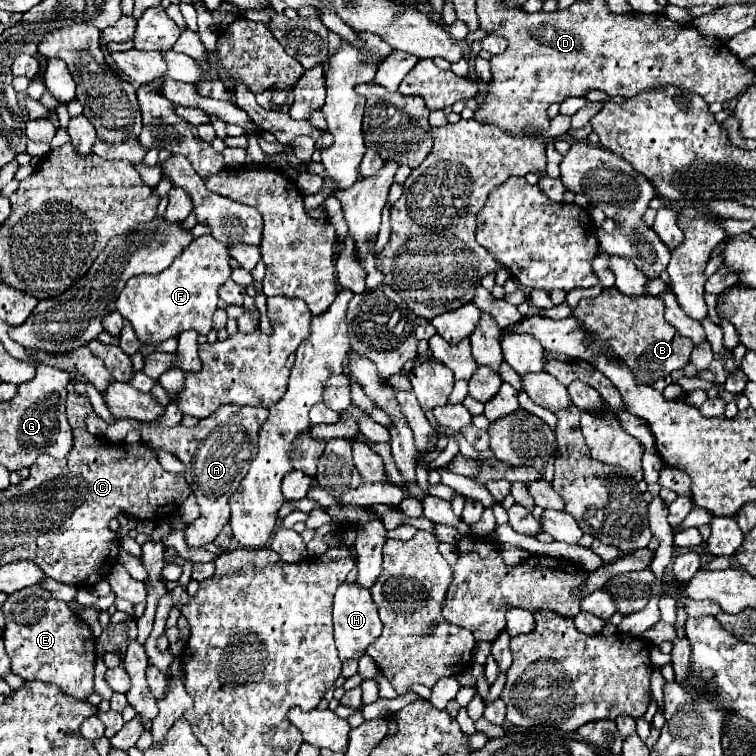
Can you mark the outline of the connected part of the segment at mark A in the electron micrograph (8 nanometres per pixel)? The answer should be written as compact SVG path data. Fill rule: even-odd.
M226 404L210 414L210 418L202 418L194 428L184 428L180 424L166 430L140 428L142 442L176 454L186 466L186 482L196 494L202 512L200 518L196 518L186 528L186 544L190 548L204 548L206 544L214 542L222 526L228 522L228 498L246 476L248 458L258 452L258 430L266 418L268 408Z

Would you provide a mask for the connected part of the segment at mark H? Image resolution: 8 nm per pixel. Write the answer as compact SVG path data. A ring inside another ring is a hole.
M344 582L334 596L334 638L336 638L336 648L338 648L338 658L350 660L350 658L360 658L366 648L380 636L382 632L382 622L378 618L378 610L372 602L370 590L364 586L358 586L358 582Z

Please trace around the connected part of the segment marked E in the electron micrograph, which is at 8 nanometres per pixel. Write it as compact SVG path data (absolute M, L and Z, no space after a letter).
M30 586L30 588L22 588L14 594L10 594L2 606L2 612L6 616L4 646L6 646L6 654L10 656L10 662L12 662L12 672L16 676L24 678L26 682L40 680L46 684L54 684L62 690L62 694L68 694L72 698L86 700L94 692L92 682L94 682L94 662L96 662L96 638L90 632L90 626L86 626L86 622L82 622L82 618L78 618L78 614L70 612L66 602L54 600L40 586Z

